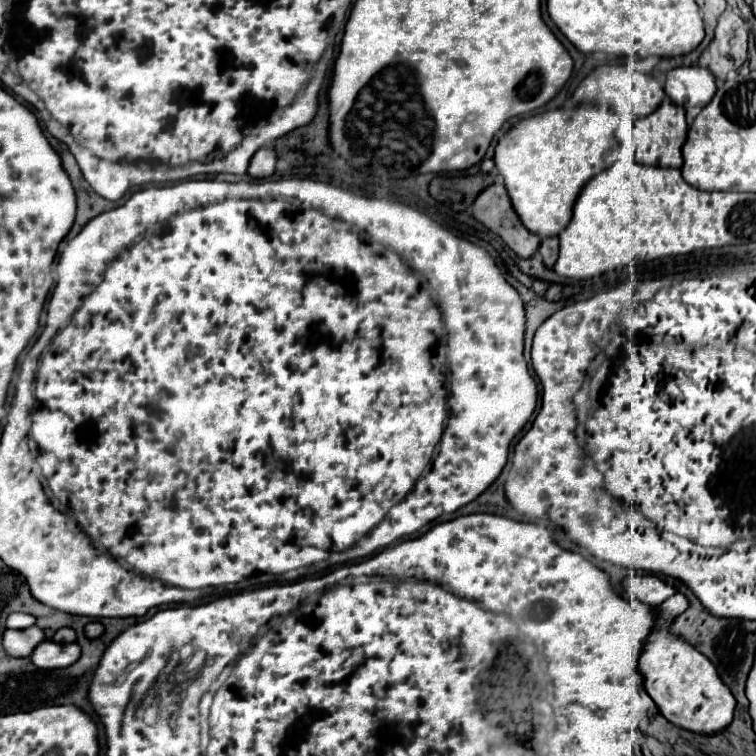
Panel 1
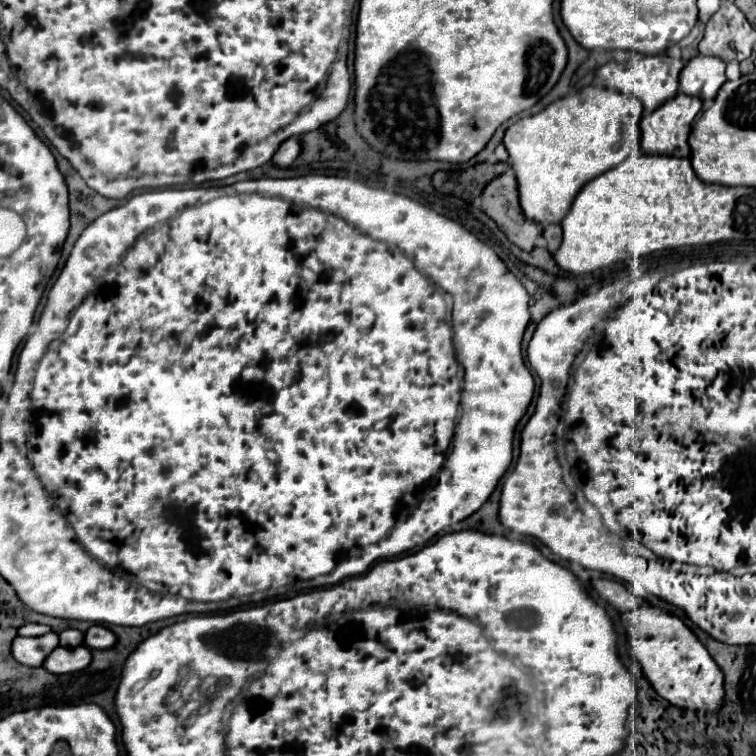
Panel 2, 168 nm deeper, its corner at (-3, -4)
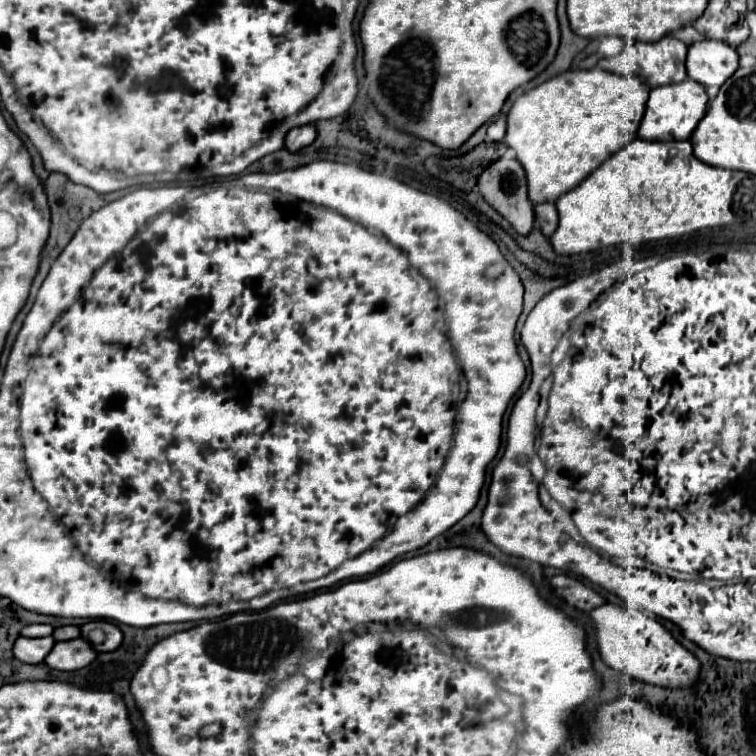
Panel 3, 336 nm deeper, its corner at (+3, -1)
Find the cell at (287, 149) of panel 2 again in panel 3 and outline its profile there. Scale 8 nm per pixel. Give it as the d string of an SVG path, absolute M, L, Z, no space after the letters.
M306 124L306 126L298 126L292 128L286 136L286 148L290 152L298 152L304 146L310 146L316 140L316 126L314 124Z

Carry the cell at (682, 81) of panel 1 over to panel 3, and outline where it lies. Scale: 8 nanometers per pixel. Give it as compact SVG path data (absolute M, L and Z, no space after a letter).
M700 40L688 48L688 76L704 86L722 86L738 68L738 52L722 40Z

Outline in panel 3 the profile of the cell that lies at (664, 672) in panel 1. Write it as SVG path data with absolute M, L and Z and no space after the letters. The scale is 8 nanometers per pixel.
M602 604L590 610L588 618L596 630L596 648L606 666L630 674L636 680L666 688L690 686L690 682L698 678L698 660L682 648L660 622L652 618L632 618L624 606L616 604Z

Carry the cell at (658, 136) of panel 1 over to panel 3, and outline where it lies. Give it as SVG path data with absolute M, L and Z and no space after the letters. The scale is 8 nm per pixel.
M684 80L678 84L652 88L638 136L646 140L662 140L662 142L670 138L690 138L698 122L704 118L706 106L708 106L708 94L706 88L700 86L698 82Z

